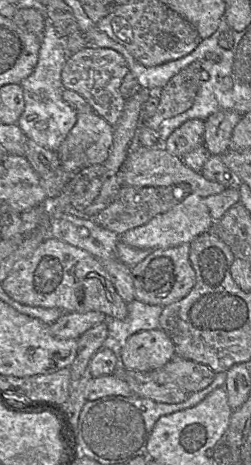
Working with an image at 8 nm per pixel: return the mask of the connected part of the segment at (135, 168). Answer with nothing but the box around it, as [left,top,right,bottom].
[124,147,226,198]

